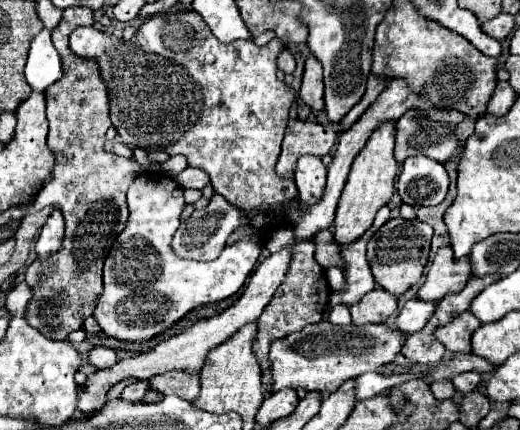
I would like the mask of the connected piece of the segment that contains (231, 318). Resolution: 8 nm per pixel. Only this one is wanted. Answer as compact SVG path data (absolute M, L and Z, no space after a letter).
M283 246L279 252L271 254L269 258L265 258L257 268L255 272L251 274L247 286L243 288L243 294L241 298L229 306L227 310L223 310L221 314L213 316L213 318L205 318L205 320L199 320L195 322L193 326L189 326L187 330L183 330L181 334L177 336L171 336L163 342L159 342L153 350L145 352L145 354L139 354L135 358L125 358L125 360L119 360L115 366L111 368L103 368L103 370L97 370L93 376L87 378L87 382L79 388L79 410L85 410L85 412L93 412L93 410L99 410L103 404L105 404L105 394L109 392L111 386L115 386L117 382L125 380L125 378L137 378L137 380L147 380L155 374L165 374L169 370L185 370L185 372L199 372L203 362L205 362L205 356L211 348L215 348L217 344L225 342L233 332L237 332L241 326L249 324L249 322L255 322L263 308L269 304L271 296L275 294L275 290L279 288L279 284L283 282L287 270L289 270L289 262L291 262L291 246Z

